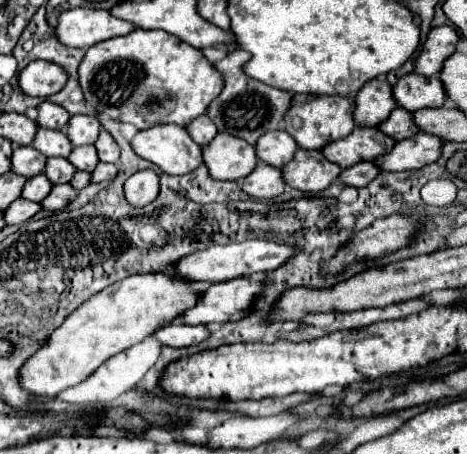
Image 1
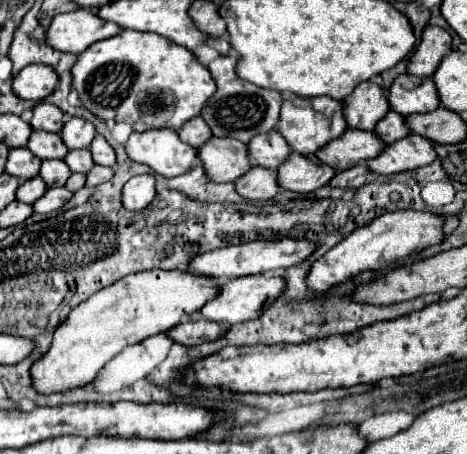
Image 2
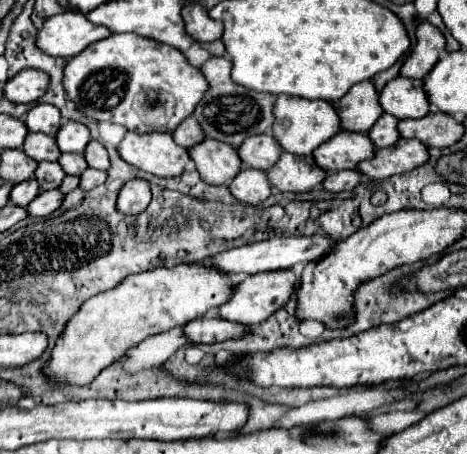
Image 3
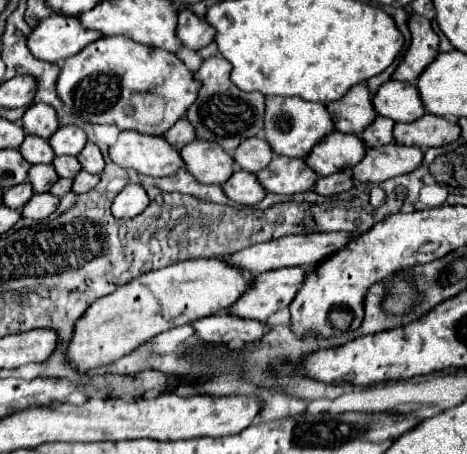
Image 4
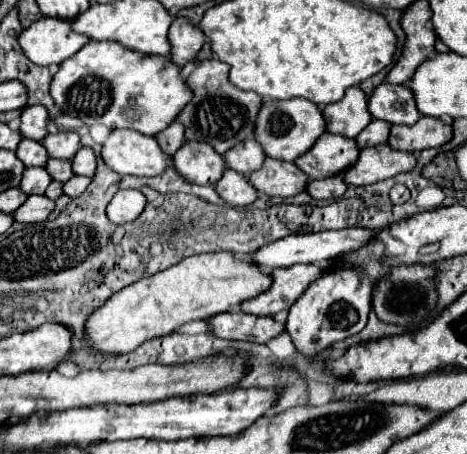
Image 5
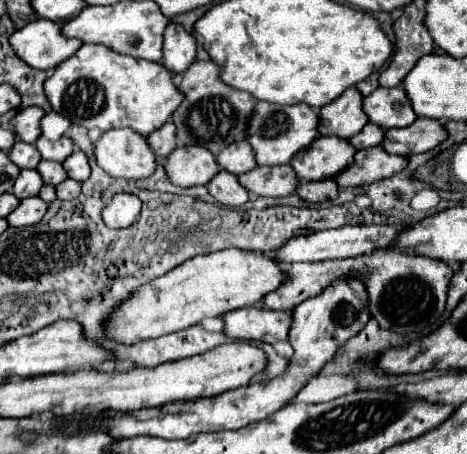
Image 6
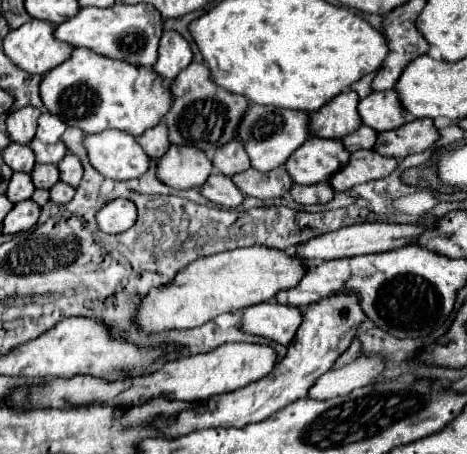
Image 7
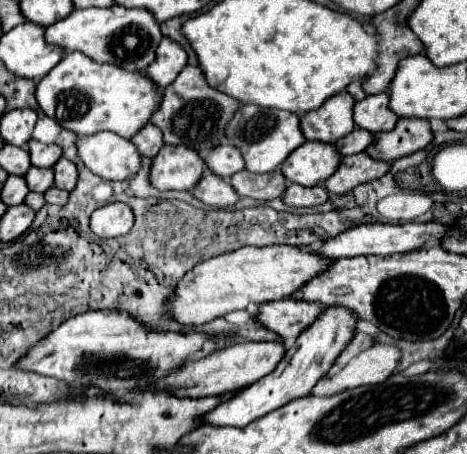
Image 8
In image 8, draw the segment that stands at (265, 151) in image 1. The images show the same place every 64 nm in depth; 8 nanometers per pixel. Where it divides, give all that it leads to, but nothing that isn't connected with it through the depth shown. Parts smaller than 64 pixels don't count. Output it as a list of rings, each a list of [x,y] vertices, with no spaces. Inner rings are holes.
[[[220,144],[210,152],[210,156],[206,158],[206,164],[210,172],[228,180],[232,174],[244,170],[244,156],[240,156],[240,150],[236,146]]]

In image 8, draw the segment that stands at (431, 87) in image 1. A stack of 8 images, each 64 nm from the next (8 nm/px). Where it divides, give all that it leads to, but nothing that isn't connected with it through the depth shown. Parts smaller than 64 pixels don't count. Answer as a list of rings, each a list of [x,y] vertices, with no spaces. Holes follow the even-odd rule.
[[[388,92],[366,96],[364,100],[356,102],[354,106],[354,122],[356,126],[376,134],[384,130],[392,130],[400,116],[394,116],[394,112],[388,108]]]

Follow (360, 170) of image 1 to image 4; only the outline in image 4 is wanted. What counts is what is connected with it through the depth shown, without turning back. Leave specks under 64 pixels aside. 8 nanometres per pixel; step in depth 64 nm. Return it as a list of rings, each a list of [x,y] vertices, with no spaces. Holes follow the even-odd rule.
[[[336,172],[336,174],[330,174],[326,178],[320,178],[316,182],[314,190],[322,196],[334,196],[334,194],[350,190],[352,186],[354,186],[354,180],[352,180],[350,172]]]

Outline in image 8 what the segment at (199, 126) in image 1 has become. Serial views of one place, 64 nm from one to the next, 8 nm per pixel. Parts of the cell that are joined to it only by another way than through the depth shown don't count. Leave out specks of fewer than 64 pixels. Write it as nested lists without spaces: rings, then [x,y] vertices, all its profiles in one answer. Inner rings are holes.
[[[148,124],[146,128],[142,128],[130,140],[136,144],[140,154],[148,156],[148,158],[154,158],[160,152],[160,148],[164,146],[164,136],[160,136],[160,128],[156,128],[154,124]]]

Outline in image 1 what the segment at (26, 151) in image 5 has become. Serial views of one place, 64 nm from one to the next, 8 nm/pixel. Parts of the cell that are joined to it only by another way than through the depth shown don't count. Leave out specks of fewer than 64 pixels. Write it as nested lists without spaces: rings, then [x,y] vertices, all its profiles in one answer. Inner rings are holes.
[[[38,128],[32,146],[36,150],[40,150],[48,158],[50,156],[64,156],[66,158],[66,156],[70,156],[70,152],[74,148],[72,142],[68,140],[68,136],[64,132],[60,132],[60,130],[52,132],[48,128]]]

